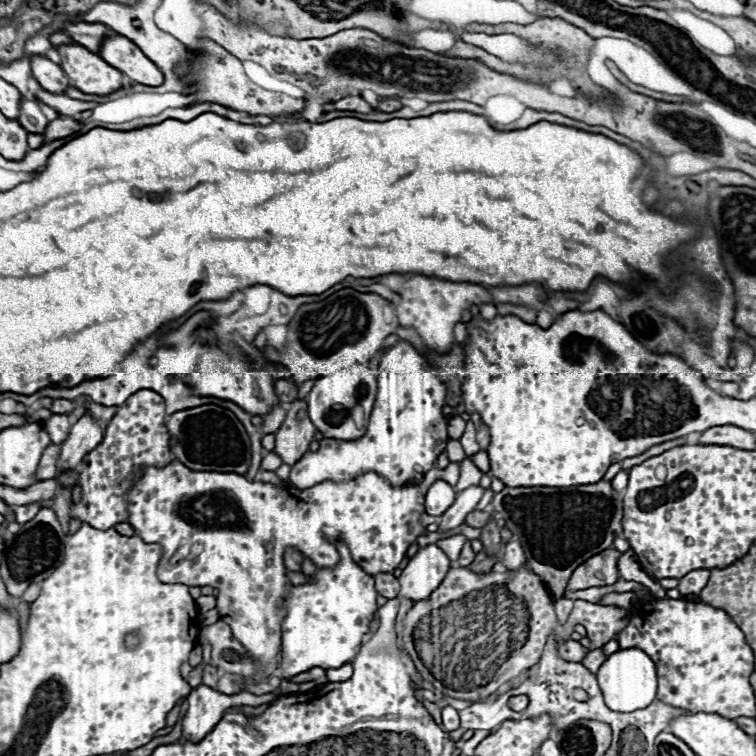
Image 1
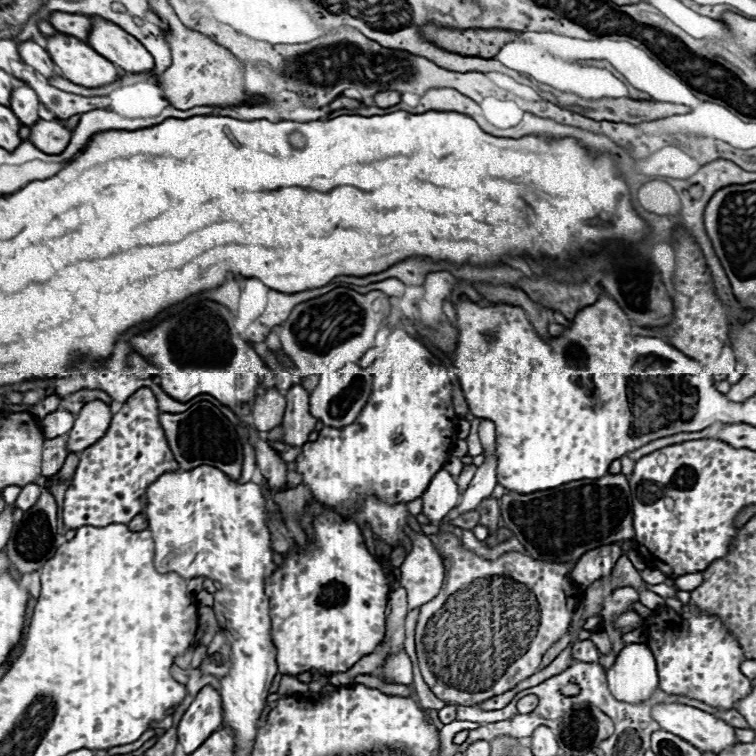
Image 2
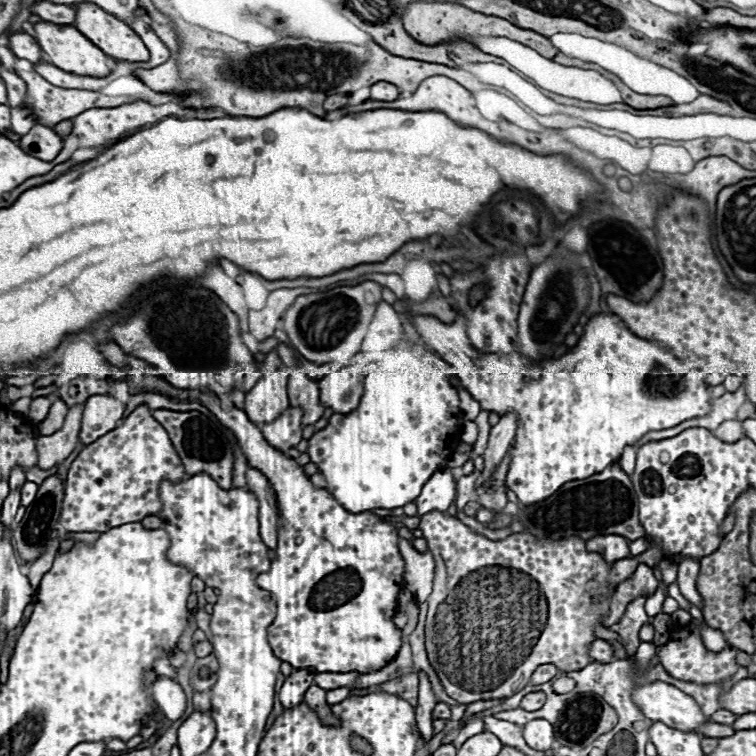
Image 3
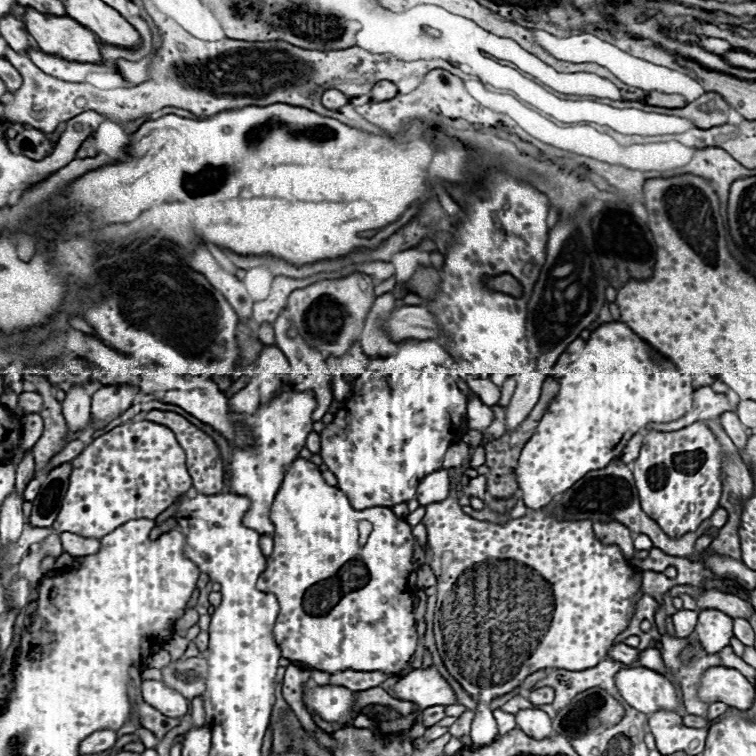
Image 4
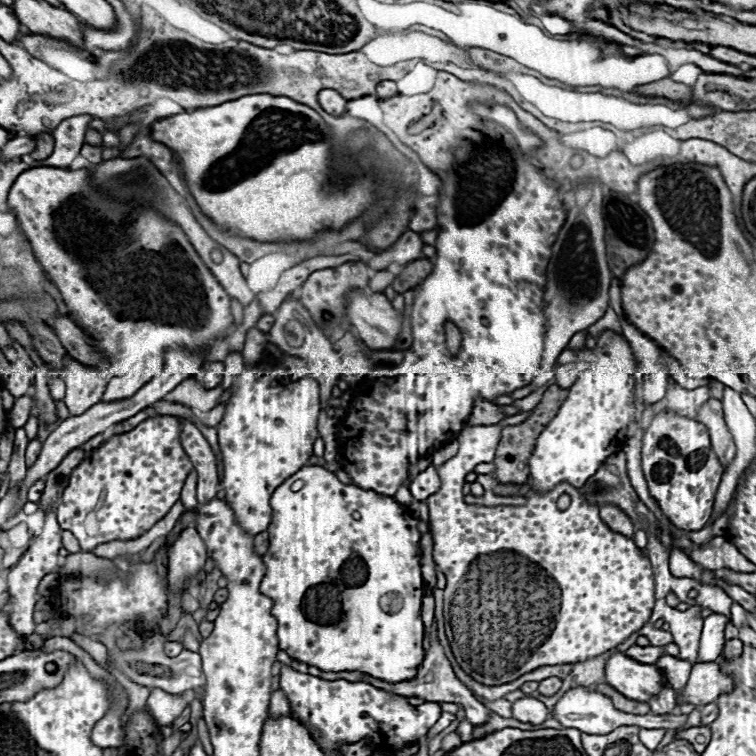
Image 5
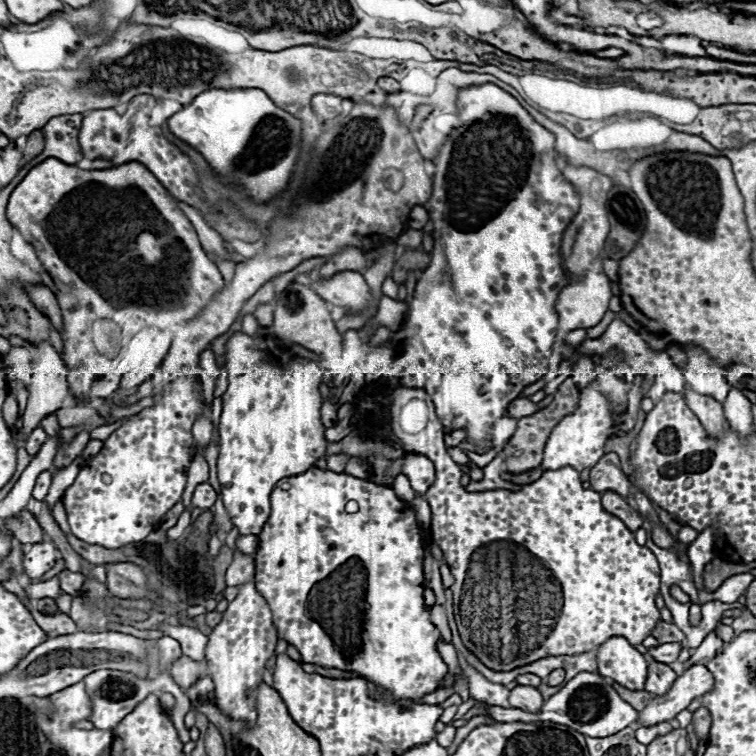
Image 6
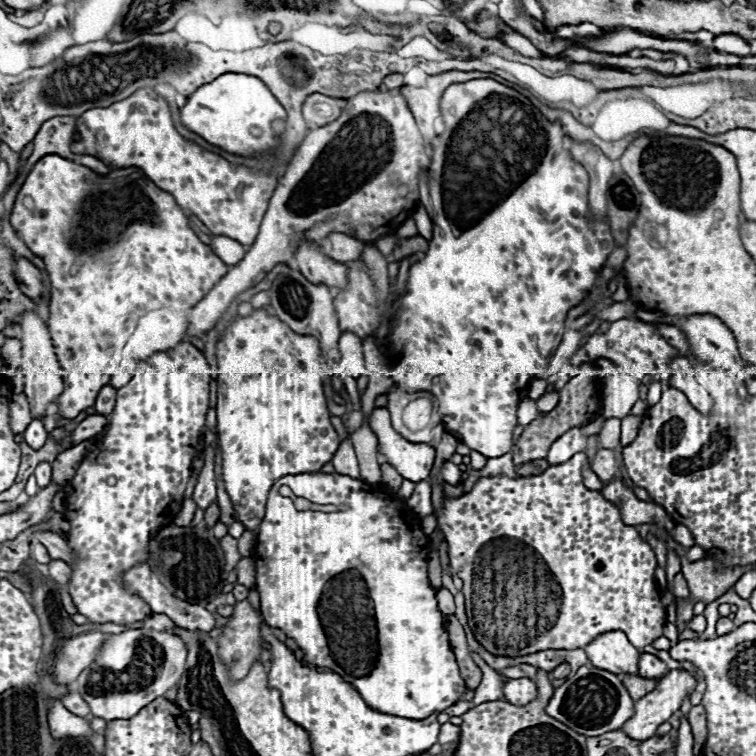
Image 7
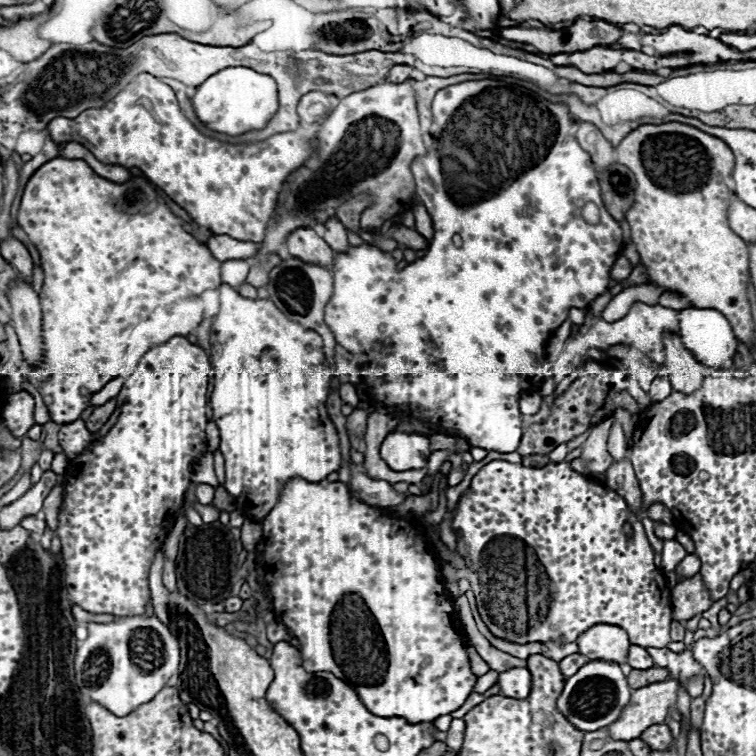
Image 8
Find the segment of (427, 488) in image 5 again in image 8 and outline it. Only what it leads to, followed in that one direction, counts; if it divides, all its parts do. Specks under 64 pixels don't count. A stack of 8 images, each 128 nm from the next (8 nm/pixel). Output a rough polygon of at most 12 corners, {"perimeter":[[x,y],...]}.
{"perimeter":[[390,432],[382,460],[396,472],[424,468],[428,438]]}

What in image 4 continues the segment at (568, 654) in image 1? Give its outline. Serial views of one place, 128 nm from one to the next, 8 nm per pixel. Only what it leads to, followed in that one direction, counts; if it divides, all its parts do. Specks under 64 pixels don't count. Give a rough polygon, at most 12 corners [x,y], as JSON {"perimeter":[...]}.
{"perimeter":[[616,644],[608,656],[622,664],[638,662],[640,650]]}

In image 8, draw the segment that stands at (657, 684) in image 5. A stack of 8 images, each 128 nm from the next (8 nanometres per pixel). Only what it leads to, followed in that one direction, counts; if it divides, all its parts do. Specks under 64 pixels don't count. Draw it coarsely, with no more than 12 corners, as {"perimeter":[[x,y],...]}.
{"perimeter":[[594,624],[576,640],[590,660],[626,664],[628,636]]}

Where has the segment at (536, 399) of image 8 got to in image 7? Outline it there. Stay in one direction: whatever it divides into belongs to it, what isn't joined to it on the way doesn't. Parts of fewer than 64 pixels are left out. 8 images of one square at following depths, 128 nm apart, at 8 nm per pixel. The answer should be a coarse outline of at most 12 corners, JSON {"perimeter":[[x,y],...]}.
{"perimeter":[[524,398],[518,404],[518,424],[528,426],[538,418],[536,400]]}

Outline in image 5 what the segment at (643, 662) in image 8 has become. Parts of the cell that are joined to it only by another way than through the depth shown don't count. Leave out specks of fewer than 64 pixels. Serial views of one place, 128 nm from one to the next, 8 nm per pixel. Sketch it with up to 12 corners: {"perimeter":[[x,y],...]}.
{"perimeter":[[664,684],[648,704],[654,714],[672,714],[676,694]]}

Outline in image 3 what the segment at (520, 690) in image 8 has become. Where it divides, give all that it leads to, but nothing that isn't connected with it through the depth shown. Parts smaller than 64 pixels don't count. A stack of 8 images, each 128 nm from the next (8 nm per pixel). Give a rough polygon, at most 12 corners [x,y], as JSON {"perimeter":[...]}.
{"perimeter":[[530,720],[522,726],[528,746],[552,750],[554,730],[550,722]]}

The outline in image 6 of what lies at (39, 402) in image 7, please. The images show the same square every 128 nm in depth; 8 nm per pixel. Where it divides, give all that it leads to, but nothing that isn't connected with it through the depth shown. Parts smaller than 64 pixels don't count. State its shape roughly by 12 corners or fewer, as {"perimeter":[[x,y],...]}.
{"perimeter":[[50,342],[32,350],[24,438],[68,396],[66,368]]}

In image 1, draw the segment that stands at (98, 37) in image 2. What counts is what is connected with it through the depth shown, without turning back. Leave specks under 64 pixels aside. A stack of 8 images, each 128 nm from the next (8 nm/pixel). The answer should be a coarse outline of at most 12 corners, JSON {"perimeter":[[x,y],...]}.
{"perimeter":[[126,36],[102,40],[100,56],[132,82],[160,86],[158,66]]}

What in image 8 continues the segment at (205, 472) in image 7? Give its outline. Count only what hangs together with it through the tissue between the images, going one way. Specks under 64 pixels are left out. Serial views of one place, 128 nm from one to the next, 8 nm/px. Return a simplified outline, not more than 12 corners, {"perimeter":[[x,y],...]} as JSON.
{"perimeter":[[208,484],[196,486],[196,500],[200,504],[212,504],[214,488]]}

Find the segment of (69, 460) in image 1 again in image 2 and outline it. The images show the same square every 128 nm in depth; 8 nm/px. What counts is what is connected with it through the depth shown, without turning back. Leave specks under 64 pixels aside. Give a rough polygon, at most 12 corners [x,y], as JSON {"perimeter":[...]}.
{"perimeter":[[86,402],[70,430],[68,450],[82,452],[106,434],[112,410]]}

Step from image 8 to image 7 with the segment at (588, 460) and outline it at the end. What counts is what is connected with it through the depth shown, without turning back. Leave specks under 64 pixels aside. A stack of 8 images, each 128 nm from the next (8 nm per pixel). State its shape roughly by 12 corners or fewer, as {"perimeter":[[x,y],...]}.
{"perimeter":[[596,448],[592,470],[604,484],[620,474],[614,452]]}

